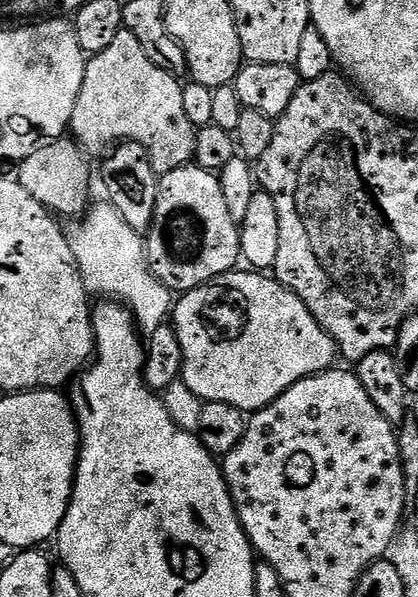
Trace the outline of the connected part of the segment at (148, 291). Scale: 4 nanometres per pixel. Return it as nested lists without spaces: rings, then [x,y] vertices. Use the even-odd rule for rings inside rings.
[[[93,204],[82,219],[73,224],[77,225],[66,233],[80,268],[80,278],[89,294],[96,296],[97,293],[97,298],[115,299],[127,306],[136,319],[139,332],[150,335],[165,324],[167,317],[164,316],[173,312],[174,294],[159,281],[154,271],[150,271],[142,234],[134,231],[134,227],[130,227],[130,223],[118,215],[112,204],[103,204]]]

